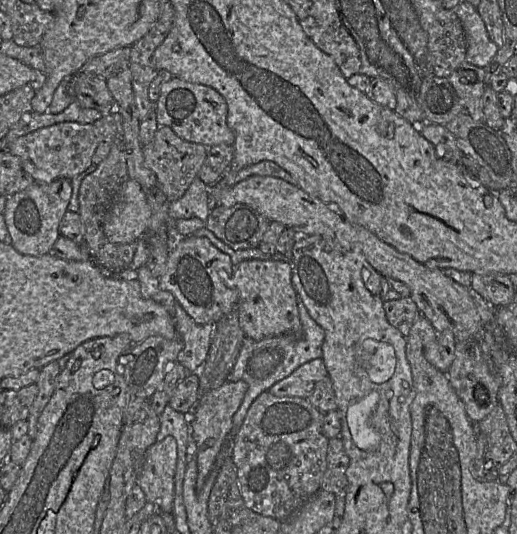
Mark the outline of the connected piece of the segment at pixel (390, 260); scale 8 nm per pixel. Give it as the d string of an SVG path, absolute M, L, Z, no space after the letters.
M222 176L215 184L208 186L209 196L215 199L216 205L248 205L270 222L279 222L300 236L320 235L331 239L345 250L360 252L381 276L399 280L409 287L410 298L437 333L451 331L456 342L484 338L485 328L479 305L486 301L478 293L453 281L443 270L426 267L410 255L383 242L368 229L351 223L335 203L325 203L300 187L271 176L251 176L233 186L226 185Z

